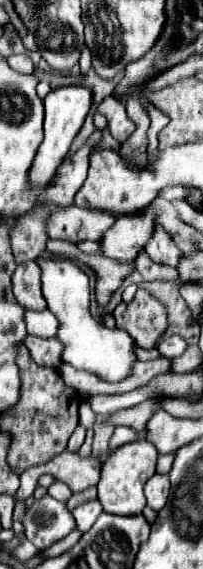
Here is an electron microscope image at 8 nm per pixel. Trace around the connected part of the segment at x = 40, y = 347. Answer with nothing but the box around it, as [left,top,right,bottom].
[25,334,61,368]

